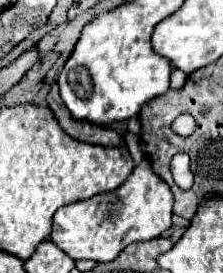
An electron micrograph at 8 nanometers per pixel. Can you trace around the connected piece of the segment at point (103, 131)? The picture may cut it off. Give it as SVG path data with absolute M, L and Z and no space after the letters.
M52 84L50 94L48 94L48 104L54 112L54 116L58 118L62 130L66 134L70 134L76 140L84 140L84 142L92 142L92 144L102 144L102 146L110 146L110 148L126 148L126 142L122 140L122 136L110 128L92 124L92 122L82 122L70 116L68 108L64 106L64 102L60 100L58 94L58 84Z

